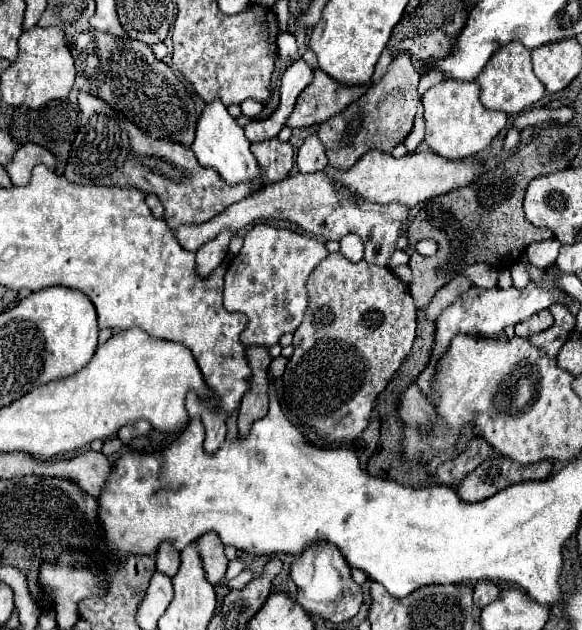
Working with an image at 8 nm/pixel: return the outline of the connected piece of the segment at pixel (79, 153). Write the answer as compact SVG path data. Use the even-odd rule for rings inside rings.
M80 93L78 107L80 129L64 171L66 179L74 185L118 185L134 187L144 195L158 195L166 209L164 219L170 229L184 223L206 223L254 191L252 185L228 185L214 169L200 167L190 147L148 137L140 127L114 111L100 97Z

